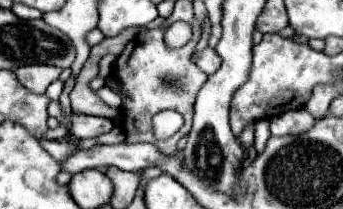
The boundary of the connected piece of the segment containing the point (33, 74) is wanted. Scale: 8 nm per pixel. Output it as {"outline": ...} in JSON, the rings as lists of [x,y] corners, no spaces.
{"outline":[[[38,64],[38,66],[20,66],[16,70],[18,80],[28,88],[34,90],[36,94],[46,92],[46,88],[58,80],[60,76],[60,68],[58,66],[48,66],[48,64]]]}

